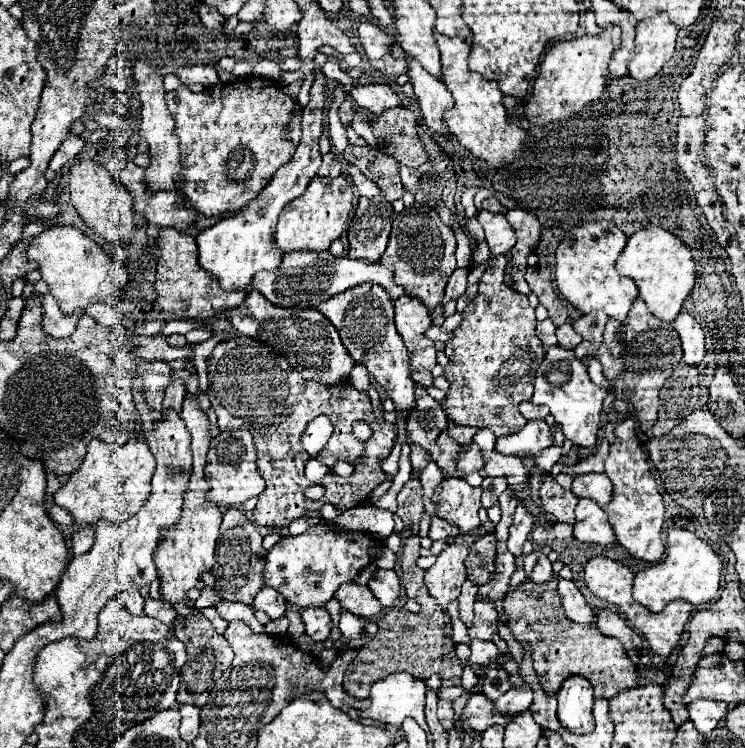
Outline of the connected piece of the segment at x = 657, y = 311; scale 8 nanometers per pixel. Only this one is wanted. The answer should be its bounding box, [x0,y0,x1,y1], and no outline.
[616,227,696,321]

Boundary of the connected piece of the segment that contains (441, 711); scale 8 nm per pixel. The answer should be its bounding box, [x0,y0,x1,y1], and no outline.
[438,699,456,731]

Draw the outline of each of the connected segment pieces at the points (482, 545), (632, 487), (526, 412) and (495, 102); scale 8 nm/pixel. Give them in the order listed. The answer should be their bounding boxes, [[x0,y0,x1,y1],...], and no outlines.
[[466,533,496,585],[606,419,664,563],[520,401,548,421],[436,33,526,167]]

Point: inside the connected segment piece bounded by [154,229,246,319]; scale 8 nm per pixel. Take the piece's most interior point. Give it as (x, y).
(184, 288)

